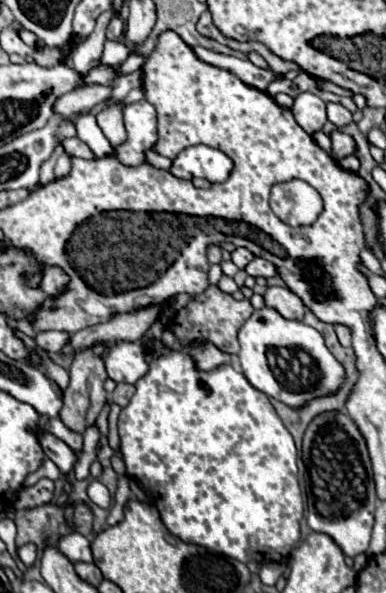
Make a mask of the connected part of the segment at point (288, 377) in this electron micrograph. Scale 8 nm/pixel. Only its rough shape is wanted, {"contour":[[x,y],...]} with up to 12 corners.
{"contour":[[270,306],[238,332],[246,380],[292,410],[338,394],[324,336]]}

